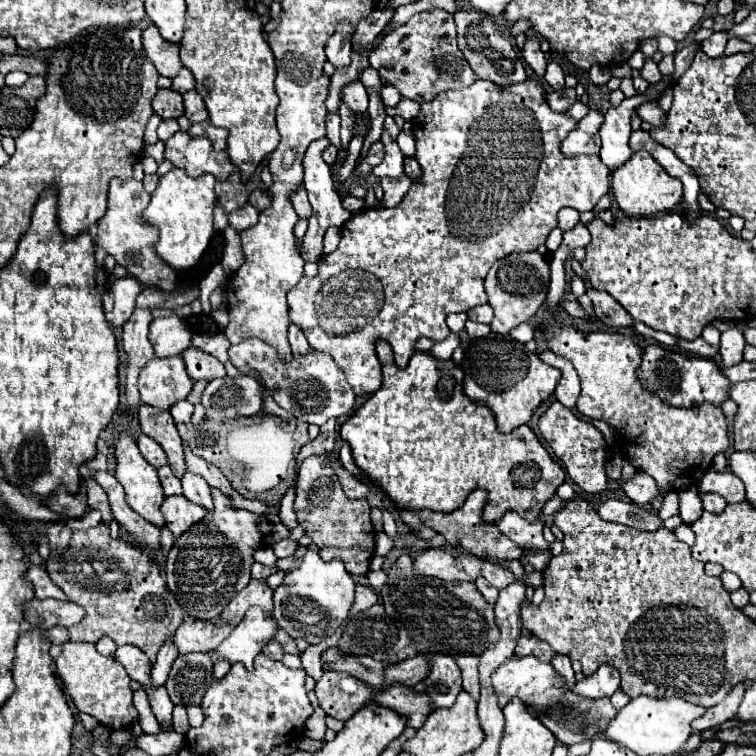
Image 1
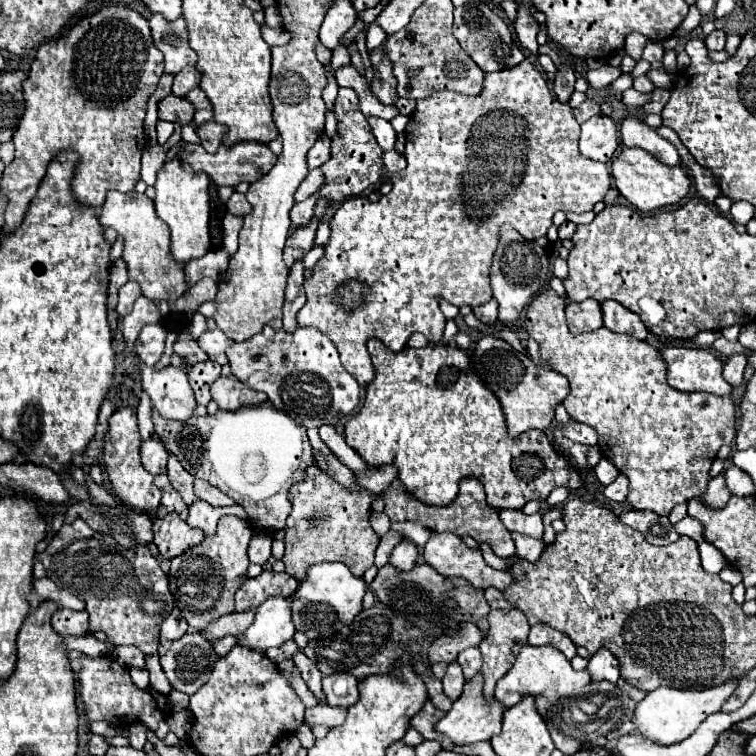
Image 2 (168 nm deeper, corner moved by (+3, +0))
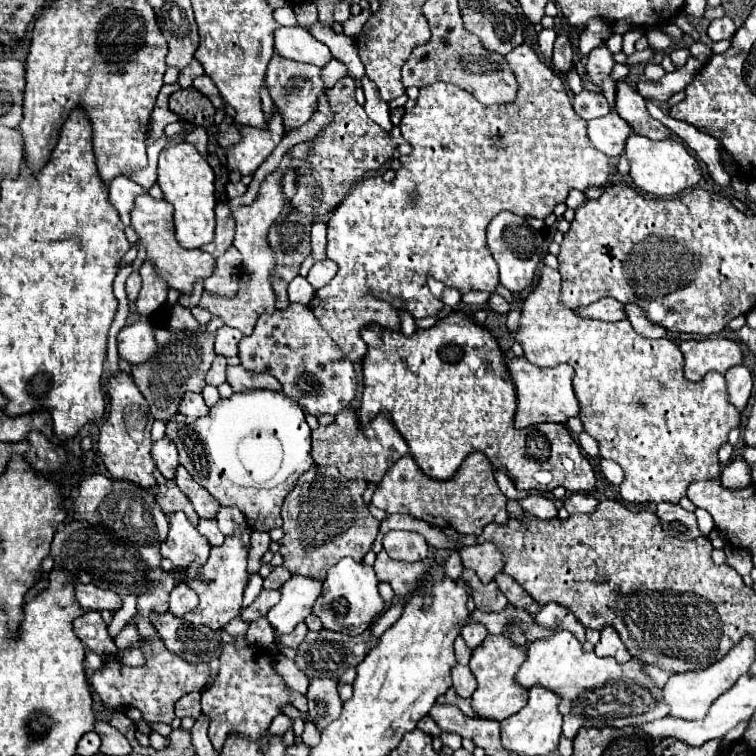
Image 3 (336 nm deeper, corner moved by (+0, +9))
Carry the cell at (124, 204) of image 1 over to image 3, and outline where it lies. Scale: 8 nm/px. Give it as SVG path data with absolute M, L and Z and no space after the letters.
M142 194L136 198L134 208L132 208L132 228L136 230L138 240L146 246L146 252L152 258L158 270L158 276L164 278L170 288L176 288L182 294L192 294L196 280L212 276L216 260L202 250L186 250L176 242L173 212L173 206L166 204L166 200L154 200L152 196Z

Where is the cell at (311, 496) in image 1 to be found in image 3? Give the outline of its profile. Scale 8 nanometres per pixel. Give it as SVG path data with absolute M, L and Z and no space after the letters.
M312 466L304 472L282 506L284 536L280 540L280 554L290 574L324 578L340 558L352 556L356 562L364 558L380 526L362 500L364 490L364 480L349 480L332 466Z

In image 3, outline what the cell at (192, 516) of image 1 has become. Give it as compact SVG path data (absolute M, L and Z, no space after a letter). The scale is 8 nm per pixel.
M182 512L170 516L170 534L162 544L162 556L176 568L188 568L190 564L206 564L210 554L208 540L188 522Z

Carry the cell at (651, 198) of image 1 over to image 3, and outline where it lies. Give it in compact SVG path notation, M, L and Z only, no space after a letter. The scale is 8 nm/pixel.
M630 134L624 148L630 160L630 176L634 184L652 196L674 196L686 188L692 188L700 182L702 170L698 160L686 150L680 140L666 138L666 140L650 140L640 134Z

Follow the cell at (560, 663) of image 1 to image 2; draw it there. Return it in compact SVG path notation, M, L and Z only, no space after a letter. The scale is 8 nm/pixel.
M533 625L529 631L529 643L533 647L543 647L543 645L551 645L559 651L563 651L563 655L567 657L567 661L571 661L577 655L575 645L569 641L567 635L547 627L547 625Z

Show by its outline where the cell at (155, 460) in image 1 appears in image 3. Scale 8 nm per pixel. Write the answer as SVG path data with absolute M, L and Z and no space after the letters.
M164 436L158 442L154 442L152 458L154 458L154 462L164 478L174 478L174 472L178 468L178 450L176 450L172 440L168 440Z

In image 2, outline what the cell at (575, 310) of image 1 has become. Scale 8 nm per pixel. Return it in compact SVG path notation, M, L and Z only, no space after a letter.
M587 299L581 303L567 303L567 321L569 321L569 329L571 333L587 333L587 331L595 331L603 325L601 319L601 307L595 299Z

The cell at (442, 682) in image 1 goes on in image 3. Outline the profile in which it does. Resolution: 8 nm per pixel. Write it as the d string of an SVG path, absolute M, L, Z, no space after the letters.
M462 664L454 666L452 668L452 680L454 680L454 690L458 692L458 696L470 698L474 694L474 690L476 690L476 678L470 672L468 666L462 666Z

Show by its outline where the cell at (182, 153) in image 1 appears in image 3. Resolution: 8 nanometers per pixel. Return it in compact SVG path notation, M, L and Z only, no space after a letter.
M278 108L272 110L272 116L268 118L268 126L264 130L244 126L240 130L242 140L228 148L228 168L238 170L242 176L244 174L254 174L256 168L272 154L272 150L278 146L282 136L286 134L282 116L278 114Z

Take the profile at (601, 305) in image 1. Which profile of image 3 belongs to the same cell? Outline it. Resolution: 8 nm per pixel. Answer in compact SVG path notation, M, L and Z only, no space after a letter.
M626 304L626 314L638 334L642 334L646 338L664 338L666 336L666 328L650 322L646 318L646 314L642 312L642 308L638 308L638 304Z

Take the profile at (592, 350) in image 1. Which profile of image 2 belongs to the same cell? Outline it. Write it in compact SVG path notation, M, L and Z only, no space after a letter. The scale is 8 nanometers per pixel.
M547 289L533 299L525 313L525 329L539 343L541 357L555 371L569 379L571 391L563 401L569 415L579 423L595 427L601 453L629 477L627 501L635 509L669 515L677 503L685 503L701 495L709 481L709 467L721 445L731 445L735 439L735 405L731 397L715 397L711 393L681 393L669 387L665 379L665 363L657 349L631 335L619 335L605 327L591 333L573 335L567 329L565 301Z

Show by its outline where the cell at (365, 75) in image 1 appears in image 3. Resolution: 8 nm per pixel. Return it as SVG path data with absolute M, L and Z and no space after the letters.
M360 10L358 14L352 14L348 20L342 22L342 26L344 26L344 34L350 36L350 38L358 36L360 30L362 30L362 26L364 26L364 22L366 22L370 16L372 16L372 10Z

